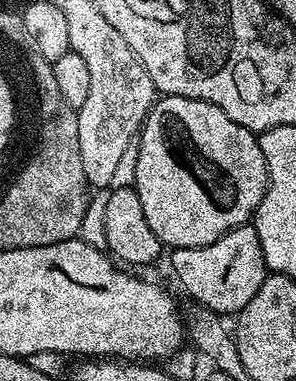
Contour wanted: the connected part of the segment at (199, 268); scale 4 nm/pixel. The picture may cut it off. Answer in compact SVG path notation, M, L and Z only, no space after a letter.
M253 224L237 226L232 228L224 236L220 236L220 240L216 240L207 246L180 246L169 251L170 254L170 270L174 273L174 278L178 281L178 286L197 304L201 309L211 310L213 314L219 316L237 316L244 308L244 304L248 304L248 300L252 300L252 296L256 296L256 292L260 292L260 284L264 284L264 280L268 276L266 261L264 260L264 252L260 248L260 236L256 236L256 228Z

